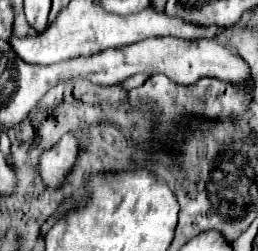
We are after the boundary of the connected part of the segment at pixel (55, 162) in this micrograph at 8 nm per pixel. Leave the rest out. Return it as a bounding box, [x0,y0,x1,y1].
[38,132,78,190]

